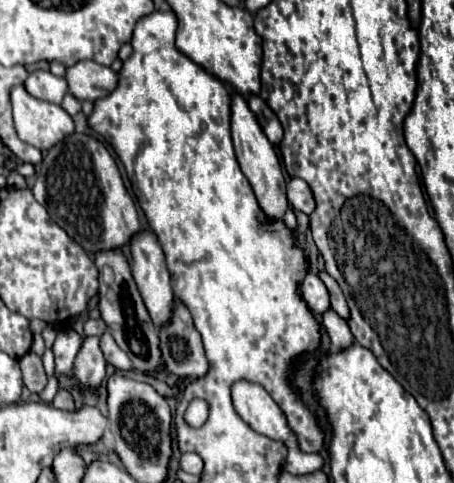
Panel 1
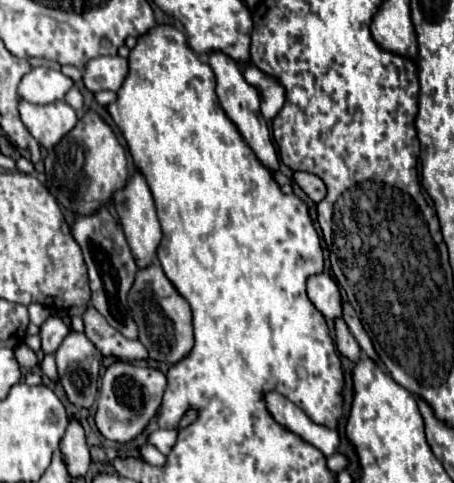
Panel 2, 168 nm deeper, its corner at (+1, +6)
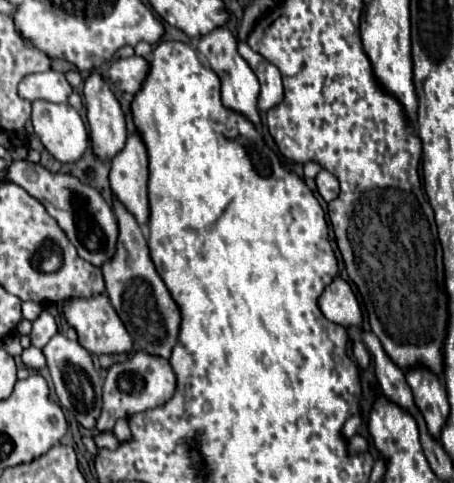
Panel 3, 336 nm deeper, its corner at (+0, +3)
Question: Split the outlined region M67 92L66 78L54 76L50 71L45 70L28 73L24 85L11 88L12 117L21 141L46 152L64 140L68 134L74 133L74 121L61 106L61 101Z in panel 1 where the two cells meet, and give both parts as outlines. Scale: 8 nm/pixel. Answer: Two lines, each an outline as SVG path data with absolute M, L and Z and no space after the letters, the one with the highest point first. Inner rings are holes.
M45 70L28 73L24 86L34 98L57 105L61 105L61 101L68 92L66 78L54 76L50 71Z
M16 85L10 90L12 117L14 126L21 141L35 146L46 152L64 140L68 134L74 133L74 121L70 114L61 105L45 102L31 96L24 85Z

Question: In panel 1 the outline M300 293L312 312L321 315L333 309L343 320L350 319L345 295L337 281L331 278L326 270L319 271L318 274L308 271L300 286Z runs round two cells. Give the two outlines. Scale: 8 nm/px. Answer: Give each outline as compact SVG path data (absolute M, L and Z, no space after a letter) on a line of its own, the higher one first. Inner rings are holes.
M326 270L319 271L318 276L321 278L321 281L325 283L325 286L329 291L331 309L333 309L336 314L339 314L343 320L348 321L350 319L350 311L345 295L343 294L343 291L341 291L337 281L334 278L331 278Z
M308 271L300 286L300 293L312 312L321 315L331 309L329 291L318 274Z

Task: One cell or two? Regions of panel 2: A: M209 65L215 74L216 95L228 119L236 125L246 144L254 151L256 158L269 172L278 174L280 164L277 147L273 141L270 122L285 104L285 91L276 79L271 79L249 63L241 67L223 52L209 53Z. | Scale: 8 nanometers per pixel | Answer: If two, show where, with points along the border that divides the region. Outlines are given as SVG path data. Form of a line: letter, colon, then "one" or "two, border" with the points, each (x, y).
A: two, border (243, 67), (243, 78), (257, 91), (260, 113), (269, 122)

